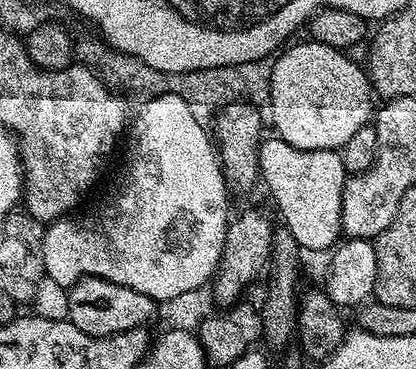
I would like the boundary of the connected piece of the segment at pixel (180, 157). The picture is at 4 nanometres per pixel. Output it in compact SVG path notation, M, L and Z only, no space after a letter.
M159 94L150 96L149 101L141 110L132 114L127 125L127 140L125 145L125 174L121 177L121 186L117 189L117 194L102 207L98 213L85 213L82 217L78 215L66 215L48 222L41 239L41 250L43 251L43 267L46 277L50 277L55 282L63 286L74 285L83 277L98 277L111 283L121 284L123 287L131 288L141 295L147 295L156 303L164 303L174 299L177 295L186 294L187 291L194 290L195 287L203 287L214 280L217 266L220 263L220 255L224 247L225 233L231 222L229 215L229 196L225 177L221 174L221 164L217 156L214 142L211 140L211 133L202 122L195 119L195 115L189 109L189 105L179 95Z

